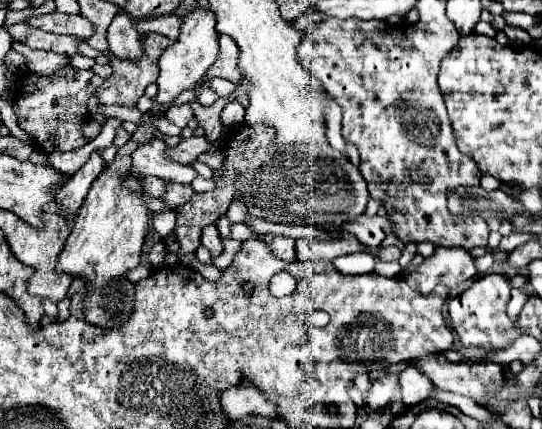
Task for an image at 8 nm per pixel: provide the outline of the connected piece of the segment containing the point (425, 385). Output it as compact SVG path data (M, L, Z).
M418 367L404 369L400 373L400 385L402 385L402 401L408 407L428 399L432 391L432 381L426 375L422 375Z

